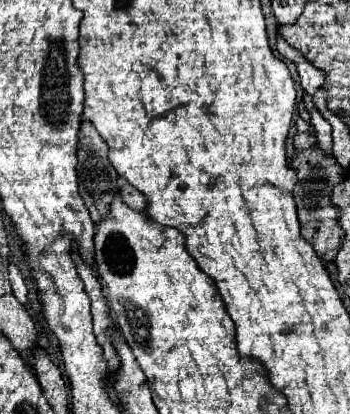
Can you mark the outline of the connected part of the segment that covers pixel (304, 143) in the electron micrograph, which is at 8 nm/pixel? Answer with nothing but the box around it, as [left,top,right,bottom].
[293,133,317,149]

